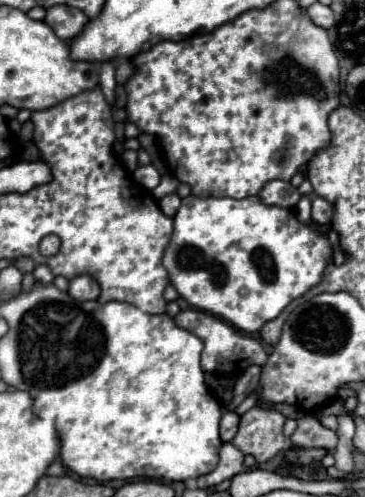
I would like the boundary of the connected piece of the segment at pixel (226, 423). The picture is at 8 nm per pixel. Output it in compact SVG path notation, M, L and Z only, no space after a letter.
M225 411L221 417L221 441L231 441L239 427L239 415L235 411Z

